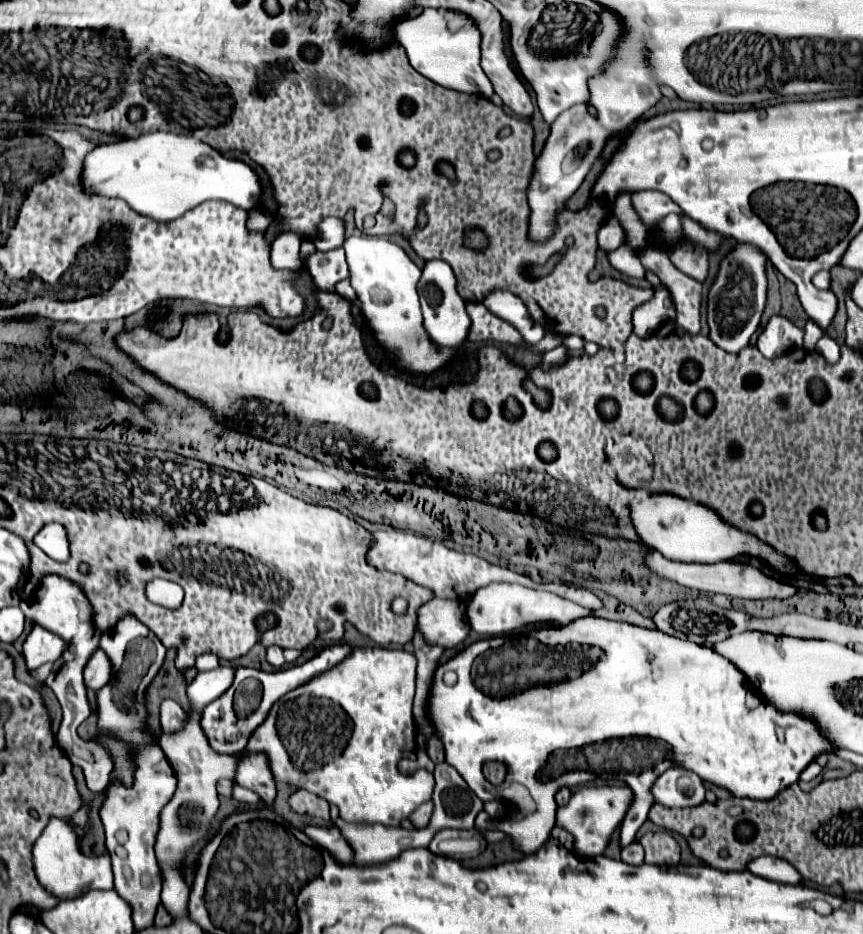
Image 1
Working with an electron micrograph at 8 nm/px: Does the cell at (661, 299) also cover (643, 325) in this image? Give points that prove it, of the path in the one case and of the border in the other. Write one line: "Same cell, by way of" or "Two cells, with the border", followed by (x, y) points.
Same cell, by way of (652, 313)

